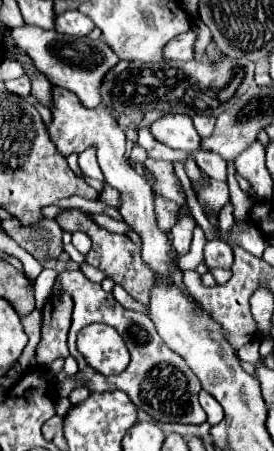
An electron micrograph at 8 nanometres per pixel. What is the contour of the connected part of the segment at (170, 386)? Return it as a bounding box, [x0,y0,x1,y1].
[53,270,205,424]

